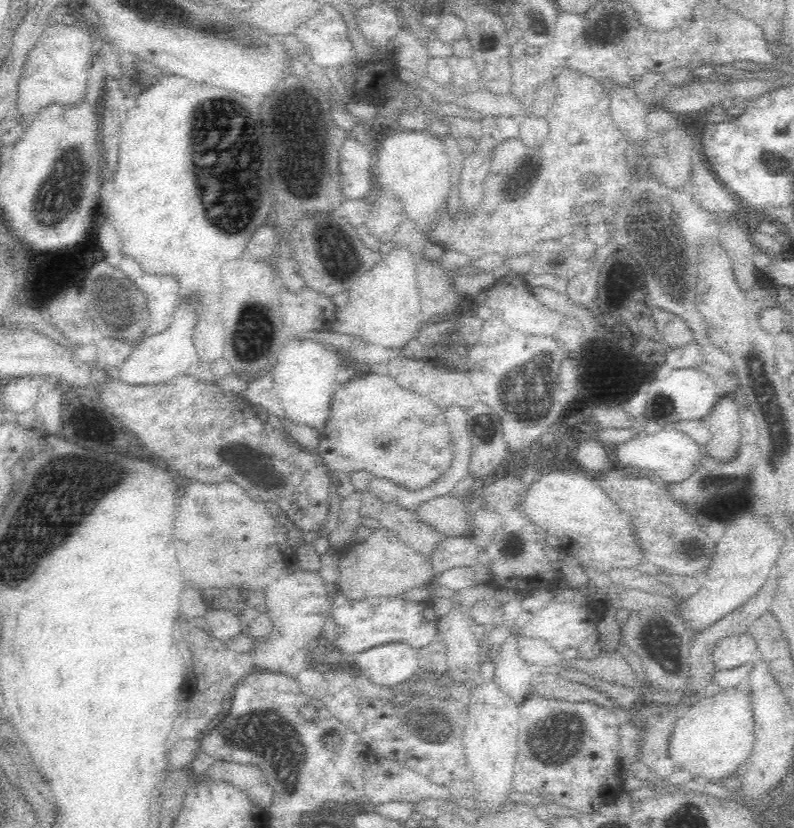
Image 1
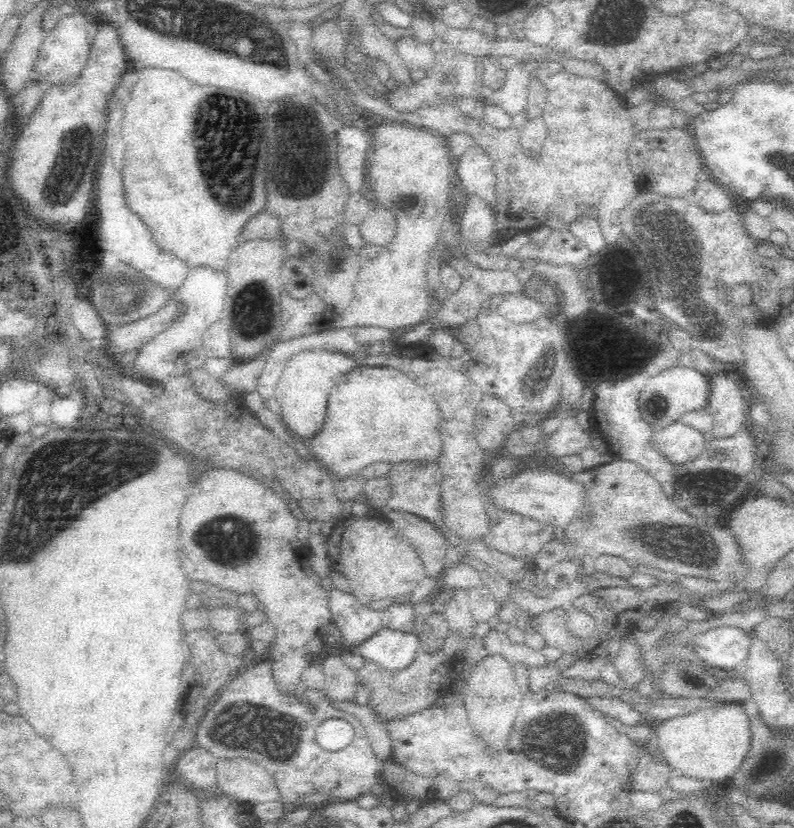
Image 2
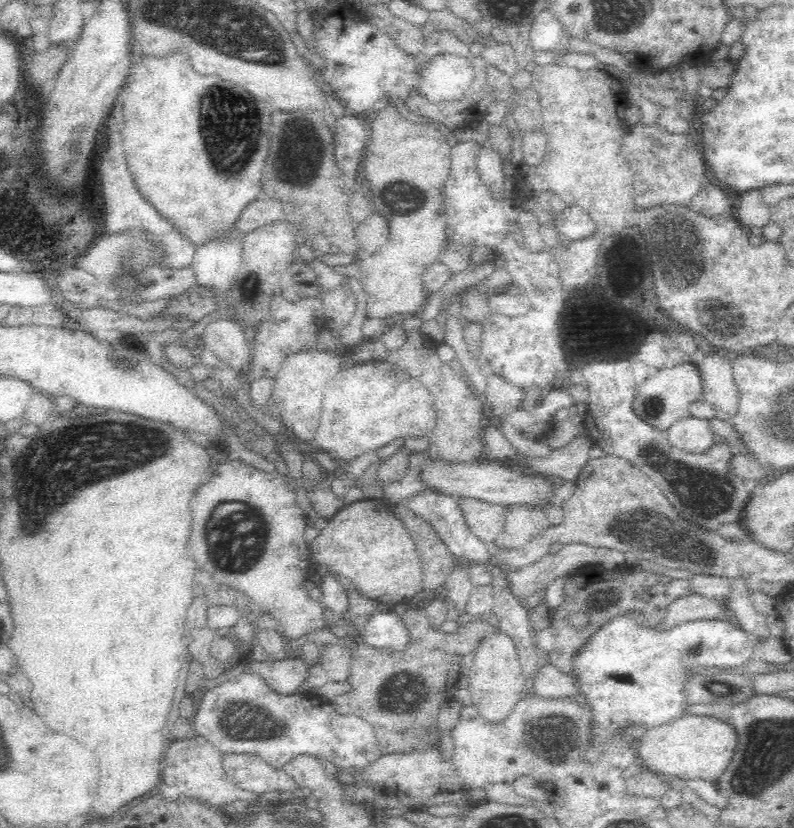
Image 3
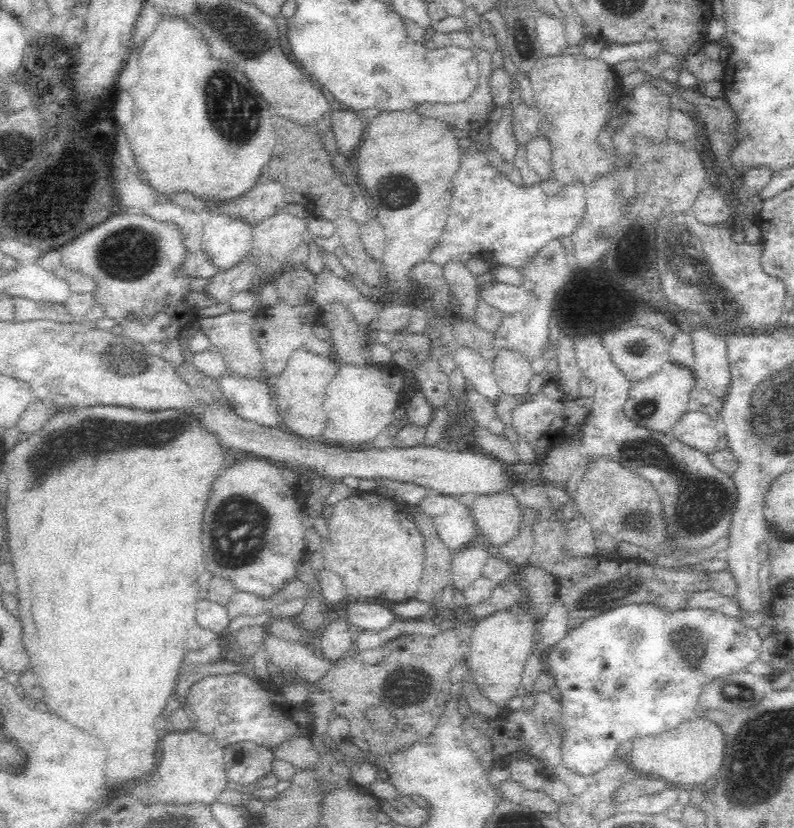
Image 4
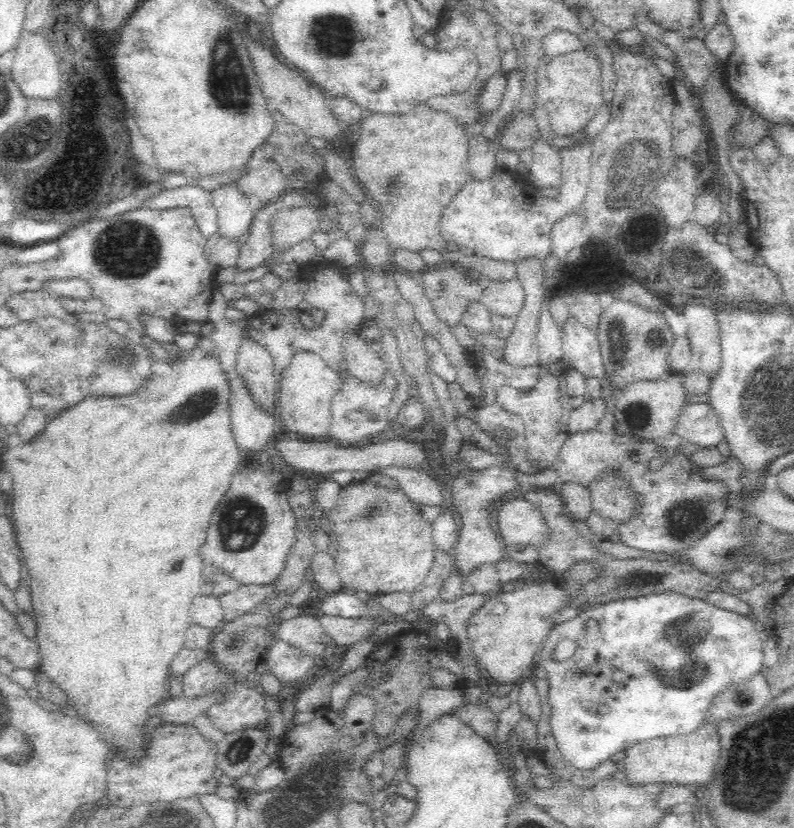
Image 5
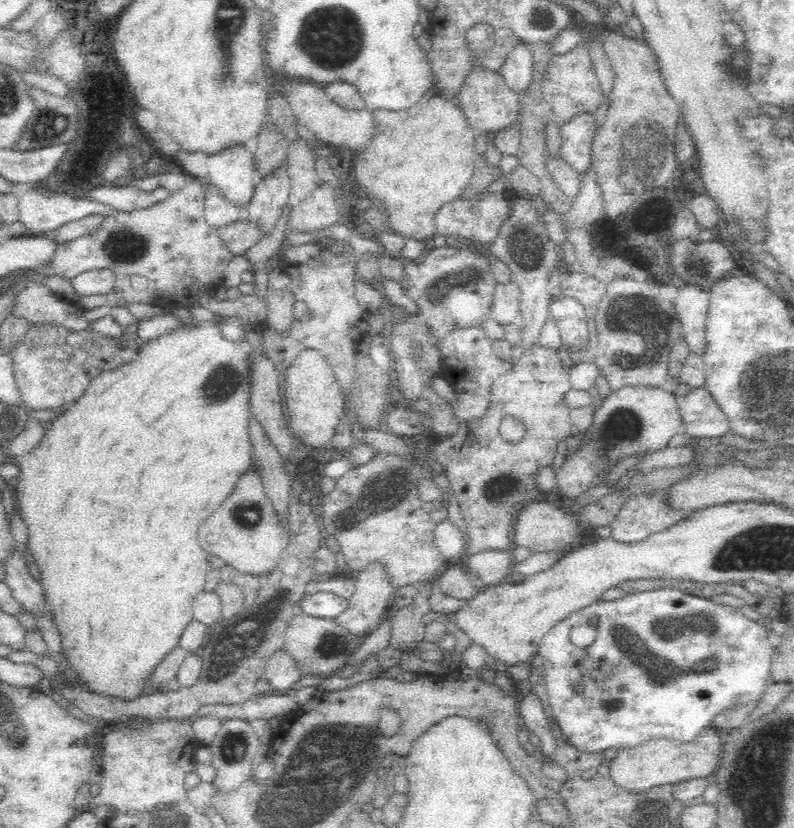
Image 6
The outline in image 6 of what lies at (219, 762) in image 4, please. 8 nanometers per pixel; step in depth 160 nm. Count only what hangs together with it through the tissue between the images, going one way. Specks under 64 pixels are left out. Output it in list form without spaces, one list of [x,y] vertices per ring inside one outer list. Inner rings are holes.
[[[174,719],[153,720],[142,727],[131,728],[125,724],[108,728],[101,737],[102,786],[98,798],[94,797],[91,809],[107,804],[123,812],[140,812],[156,804],[172,804],[187,796],[186,777],[196,772],[196,748],[207,746],[198,740],[190,721]]]

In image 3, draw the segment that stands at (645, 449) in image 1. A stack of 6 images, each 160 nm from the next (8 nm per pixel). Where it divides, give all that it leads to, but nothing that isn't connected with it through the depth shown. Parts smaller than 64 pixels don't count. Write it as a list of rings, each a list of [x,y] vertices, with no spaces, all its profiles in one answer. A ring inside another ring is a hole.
[[[690,416],[673,422],[664,434],[670,446],[687,454],[704,454],[714,444],[708,423]]]

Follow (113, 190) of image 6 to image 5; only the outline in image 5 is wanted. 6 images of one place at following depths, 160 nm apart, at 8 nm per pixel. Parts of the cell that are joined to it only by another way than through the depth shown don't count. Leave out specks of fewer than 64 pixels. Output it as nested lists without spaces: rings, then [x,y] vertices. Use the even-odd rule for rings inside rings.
[[[186,186],[186,188],[166,189],[161,192],[148,208],[188,208],[198,232],[202,238],[208,238],[216,232],[216,214],[212,208],[212,198],[208,192]]]

